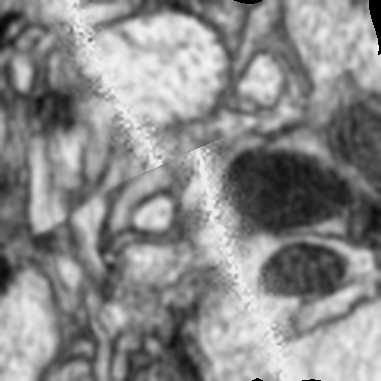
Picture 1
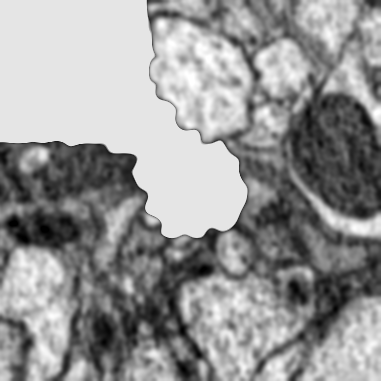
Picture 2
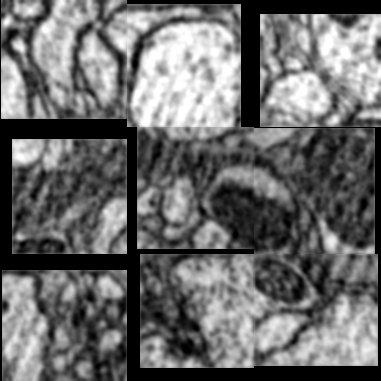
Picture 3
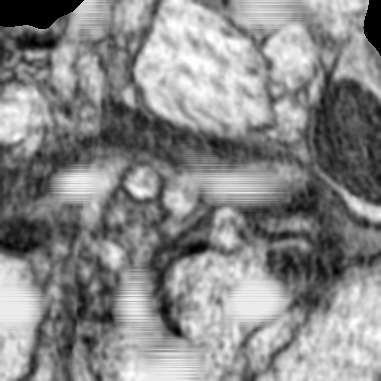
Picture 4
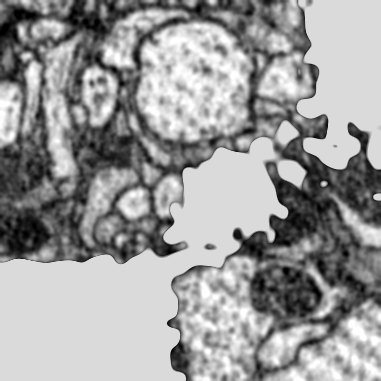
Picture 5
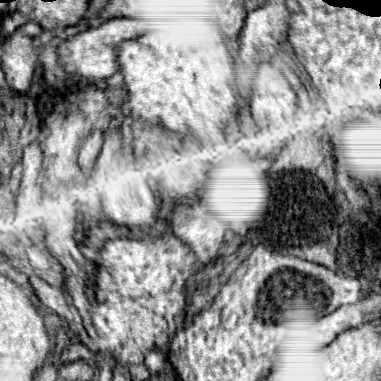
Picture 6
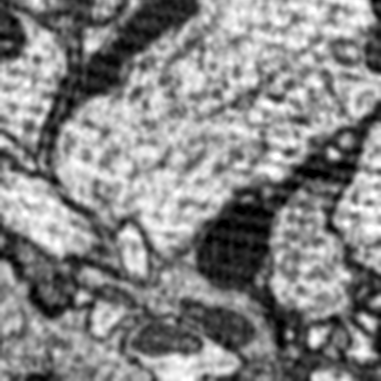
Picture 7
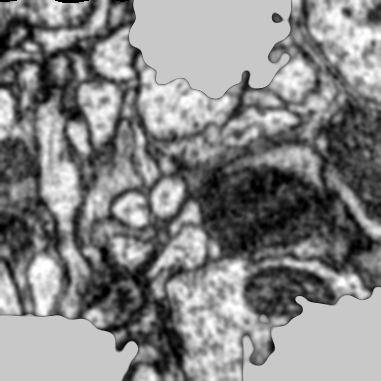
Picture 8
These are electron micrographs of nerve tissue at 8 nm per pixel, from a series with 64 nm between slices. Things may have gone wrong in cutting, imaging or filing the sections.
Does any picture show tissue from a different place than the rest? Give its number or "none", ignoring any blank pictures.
7

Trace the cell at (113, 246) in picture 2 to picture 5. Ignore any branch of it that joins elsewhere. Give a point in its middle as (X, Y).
(105, 186)

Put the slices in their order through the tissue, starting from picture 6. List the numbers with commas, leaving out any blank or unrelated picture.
6, 1, 8, 5, 3, 4, 2

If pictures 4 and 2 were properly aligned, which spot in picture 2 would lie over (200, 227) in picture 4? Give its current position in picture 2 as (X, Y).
(202, 251)

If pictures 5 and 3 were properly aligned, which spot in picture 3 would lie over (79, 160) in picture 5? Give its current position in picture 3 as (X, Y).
(99, 180)

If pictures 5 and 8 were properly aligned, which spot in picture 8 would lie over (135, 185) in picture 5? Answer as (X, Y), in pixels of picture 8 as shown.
(135, 191)

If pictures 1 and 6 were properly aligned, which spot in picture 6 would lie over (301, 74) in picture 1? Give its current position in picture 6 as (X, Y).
(313, 92)

